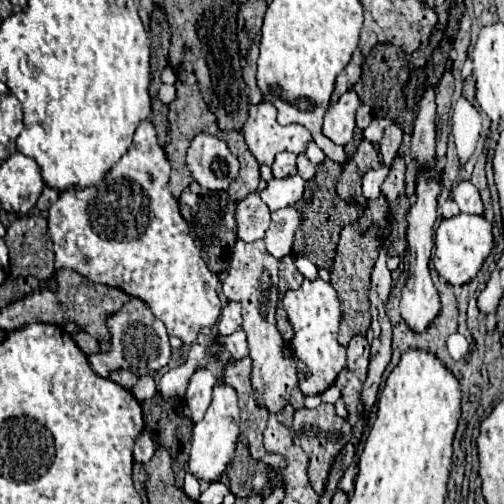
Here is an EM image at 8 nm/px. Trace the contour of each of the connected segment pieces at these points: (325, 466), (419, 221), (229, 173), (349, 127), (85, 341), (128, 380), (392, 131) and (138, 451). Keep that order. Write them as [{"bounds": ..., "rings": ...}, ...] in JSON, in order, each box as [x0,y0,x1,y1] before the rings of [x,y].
[{"bounds":[291,404,351,492],"rings":[[[319,404],[315,410],[301,408],[295,412],[293,426],[291,426],[291,436],[295,436],[295,442],[305,450],[309,456],[309,482],[315,488],[315,492],[321,492],[329,474],[329,468],[333,464],[333,458],[341,452],[341,448],[349,442],[351,438],[351,426],[345,418],[339,418],[335,414],[333,404]]]},{"bounds":[401,174,441,334],"rings":[[[419,174],[417,178],[417,204],[411,208],[407,214],[407,248],[409,248],[409,276],[403,286],[401,294],[401,318],[405,324],[415,332],[423,334],[431,328],[433,320],[441,314],[441,300],[437,294],[437,288],[431,282],[429,274],[429,258],[431,258],[431,248],[433,248],[433,224],[435,224],[435,208],[437,208],[437,196],[441,192],[439,176],[433,174]]]},{"bounds":[187,134,239,190],"rings":[[[209,134],[195,136],[187,152],[187,166],[195,182],[207,190],[227,190],[239,172],[239,162],[227,144]]]},{"bounds":[323,90,361,146],"rings":[[[351,90],[329,106],[323,120],[323,134],[333,144],[345,146],[347,142],[351,142],[355,130],[355,110],[359,108],[359,104],[361,100],[357,98],[355,90]]]},{"bounds":[73,331,99,356],"rings":[[[81,331],[73,334],[73,340],[79,344],[79,348],[81,348],[87,356],[99,352],[99,342],[97,342],[93,336],[89,336],[87,332]]]},{"bounds":[107,370,137,390],"rings":[[[129,370],[127,372],[111,372],[107,378],[121,384],[125,390],[131,390],[137,384],[137,376],[133,372],[129,372]]]},{"bounds":[379,122,403,166],"rings":[[[393,122],[391,126],[385,128],[385,134],[383,134],[381,142],[379,142],[381,144],[381,156],[383,156],[383,162],[387,166],[391,166],[393,160],[397,158],[397,152],[399,152],[401,142],[403,142],[403,130],[401,130],[399,124]]]},{"bounds":[133,430,157,462],"rings":[[[147,430],[141,432],[141,436],[135,440],[135,450],[133,450],[133,456],[137,462],[149,462],[155,454],[155,448],[157,444],[153,442],[151,434]]]}]

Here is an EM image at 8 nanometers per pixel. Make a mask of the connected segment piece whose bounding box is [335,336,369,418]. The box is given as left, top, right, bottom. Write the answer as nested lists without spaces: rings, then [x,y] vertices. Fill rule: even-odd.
[[[355,336],[347,346],[347,368],[337,376],[335,386],[341,390],[349,418],[359,414],[361,388],[367,378],[369,342],[365,336]]]

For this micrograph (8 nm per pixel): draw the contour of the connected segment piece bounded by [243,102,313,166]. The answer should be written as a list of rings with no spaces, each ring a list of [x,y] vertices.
[[[271,102],[249,106],[249,118],[243,126],[243,136],[255,160],[267,166],[273,164],[279,152],[305,152],[307,144],[313,140],[305,126],[281,126],[277,122],[277,110]]]

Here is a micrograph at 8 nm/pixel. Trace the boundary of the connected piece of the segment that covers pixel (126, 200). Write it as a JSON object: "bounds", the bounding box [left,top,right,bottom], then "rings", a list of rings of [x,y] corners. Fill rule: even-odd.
{"bounds":[47,120,221,344],"rings":[[[143,120],[137,130],[135,130],[135,136],[133,136],[133,144],[129,148],[129,152],[105,174],[105,178],[97,184],[97,186],[89,186],[89,188],[69,188],[69,190],[63,190],[59,194],[59,200],[49,208],[49,214],[47,214],[47,220],[49,220],[49,236],[51,236],[51,242],[53,242],[53,250],[55,250],[55,268],[73,268],[77,270],[81,276],[85,276],[87,280],[91,282],[101,282],[101,284],[109,284],[113,288],[119,288],[123,290],[125,294],[129,296],[137,296],[141,298],[153,312],[155,318],[159,318],[165,326],[167,326],[167,332],[181,338],[183,344],[193,344],[199,330],[203,326],[215,326],[217,320],[219,320],[219,314],[221,314],[221,302],[219,302],[219,296],[217,296],[217,284],[219,284],[219,278],[207,268],[207,264],[201,260],[201,254],[199,254],[199,248],[193,244],[193,238],[191,238],[191,232],[189,232],[189,226],[187,222],[181,218],[179,214],[179,204],[177,200],[173,198],[173,194],[169,192],[169,174],[171,174],[171,164],[167,160],[167,154],[163,150],[163,146],[159,144],[159,138],[157,138],[157,130],[153,126],[151,120]]]}

